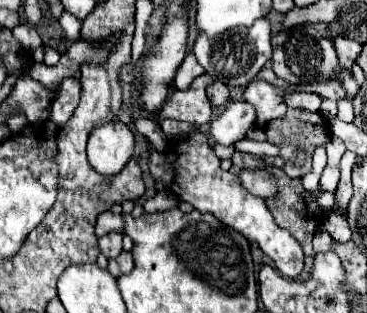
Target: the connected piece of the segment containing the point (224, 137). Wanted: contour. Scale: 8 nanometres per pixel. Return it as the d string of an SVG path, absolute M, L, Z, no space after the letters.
M237 101L231 103L215 121L209 123L209 137L213 143L233 145L245 139L247 129L253 125L255 125L255 109L245 101Z

